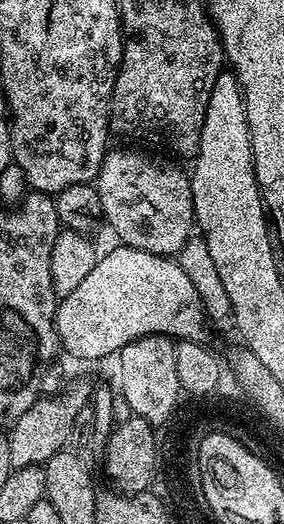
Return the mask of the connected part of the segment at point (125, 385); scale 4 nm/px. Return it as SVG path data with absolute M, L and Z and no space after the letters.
M143 336L129 342L117 354L119 360L118 391L129 402L131 415L150 416L161 420L167 412L176 412L180 407L181 389L177 376L176 341L170 336Z

